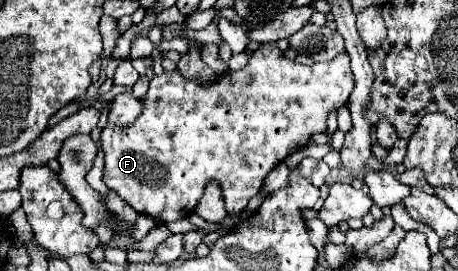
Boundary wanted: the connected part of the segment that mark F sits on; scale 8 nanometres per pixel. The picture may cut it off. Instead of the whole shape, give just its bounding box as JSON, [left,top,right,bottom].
[101,43,353,223]

